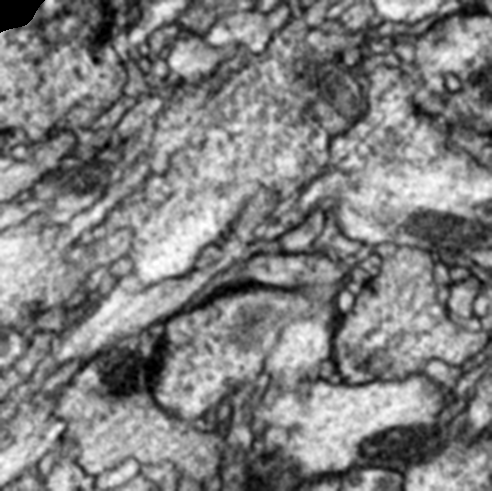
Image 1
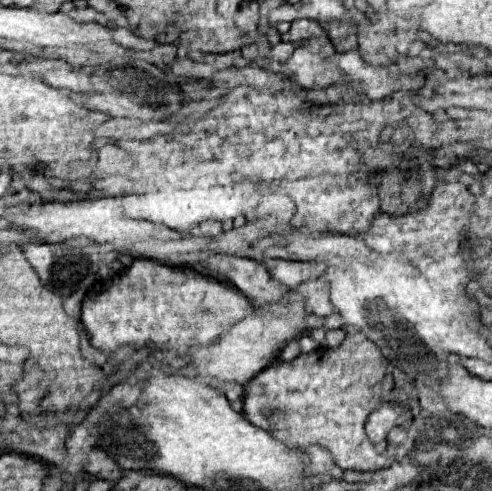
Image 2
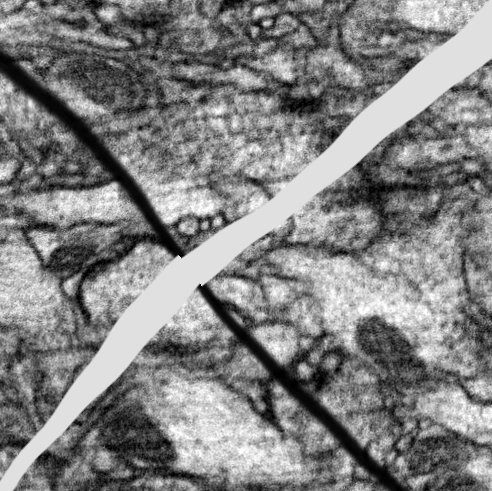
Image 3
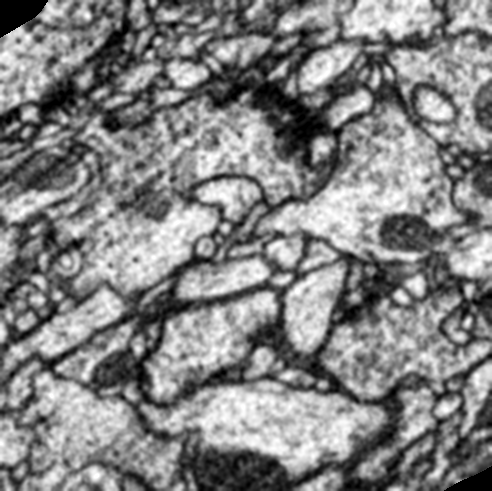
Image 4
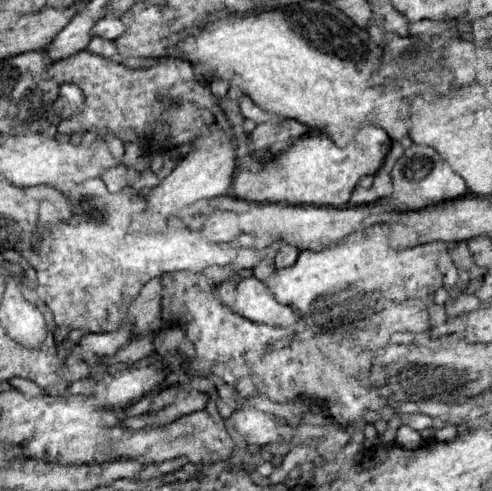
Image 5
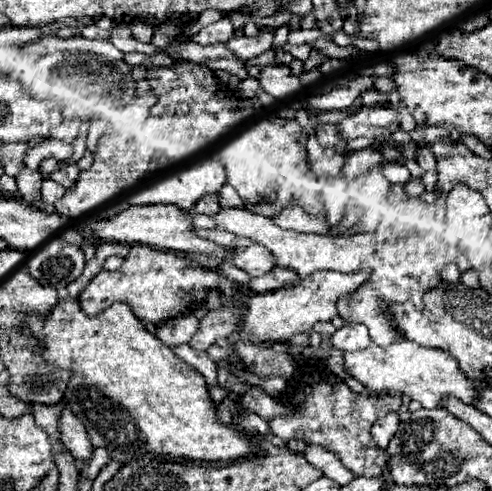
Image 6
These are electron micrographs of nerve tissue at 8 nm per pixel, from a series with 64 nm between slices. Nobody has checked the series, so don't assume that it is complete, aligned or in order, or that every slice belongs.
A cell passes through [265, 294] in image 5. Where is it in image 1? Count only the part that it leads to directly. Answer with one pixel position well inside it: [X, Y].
[261, 204]

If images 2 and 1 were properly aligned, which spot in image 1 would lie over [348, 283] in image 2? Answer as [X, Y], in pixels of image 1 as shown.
[350, 214]

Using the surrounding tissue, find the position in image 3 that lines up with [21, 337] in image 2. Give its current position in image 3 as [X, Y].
[17, 316]

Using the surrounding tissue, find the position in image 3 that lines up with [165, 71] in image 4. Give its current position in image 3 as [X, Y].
[256, 53]

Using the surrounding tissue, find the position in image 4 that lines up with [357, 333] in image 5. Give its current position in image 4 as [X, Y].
[113, 198]

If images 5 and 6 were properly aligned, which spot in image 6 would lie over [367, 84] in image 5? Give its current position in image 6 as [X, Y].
[88, 363]

